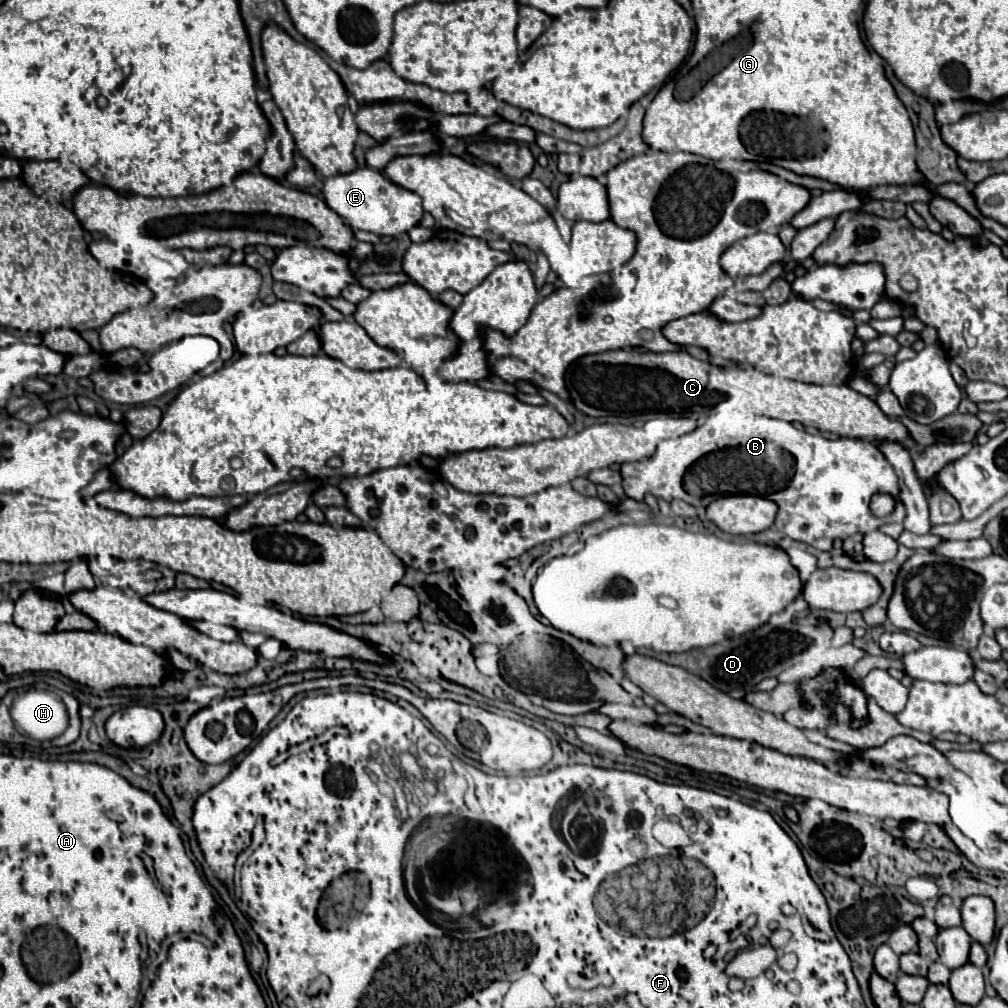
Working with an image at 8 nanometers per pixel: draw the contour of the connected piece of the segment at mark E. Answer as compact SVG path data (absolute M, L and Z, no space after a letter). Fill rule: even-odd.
M356 168L350 174L322 178L322 196L328 208L346 220L344 224L374 232L378 236L396 236L408 232L422 218L422 200L416 192L392 184L380 172L370 168Z

